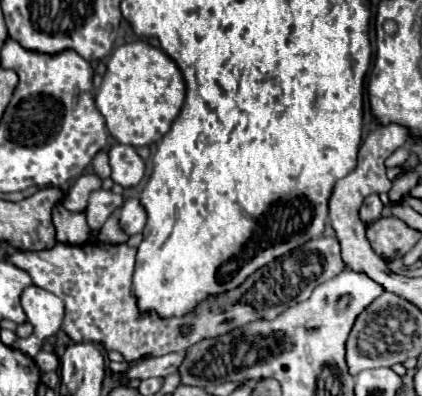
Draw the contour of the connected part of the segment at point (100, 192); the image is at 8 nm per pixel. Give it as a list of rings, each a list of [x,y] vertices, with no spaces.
[[[97,189],[91,193],[89,197],[89,205],[85,209],[87,215],[87,223],[91,227],[93,233],[99,231],[99,227],[107,221],[107,217],[119,209],[123,205],[123,197],[115,195],[113,191],[105,191],[105,189]]]

